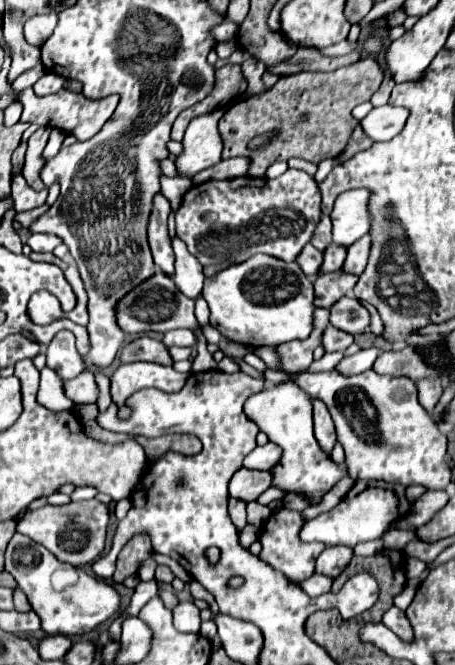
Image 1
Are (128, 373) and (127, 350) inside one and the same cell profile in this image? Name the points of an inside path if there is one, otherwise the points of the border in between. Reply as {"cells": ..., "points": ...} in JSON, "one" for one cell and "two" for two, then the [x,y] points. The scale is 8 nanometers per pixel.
{"cells":"two","points":[[119,363],[128,364],[135,363],[138,361],[145,361],[148,363],[157,363],[165,366],[172,366]]}

